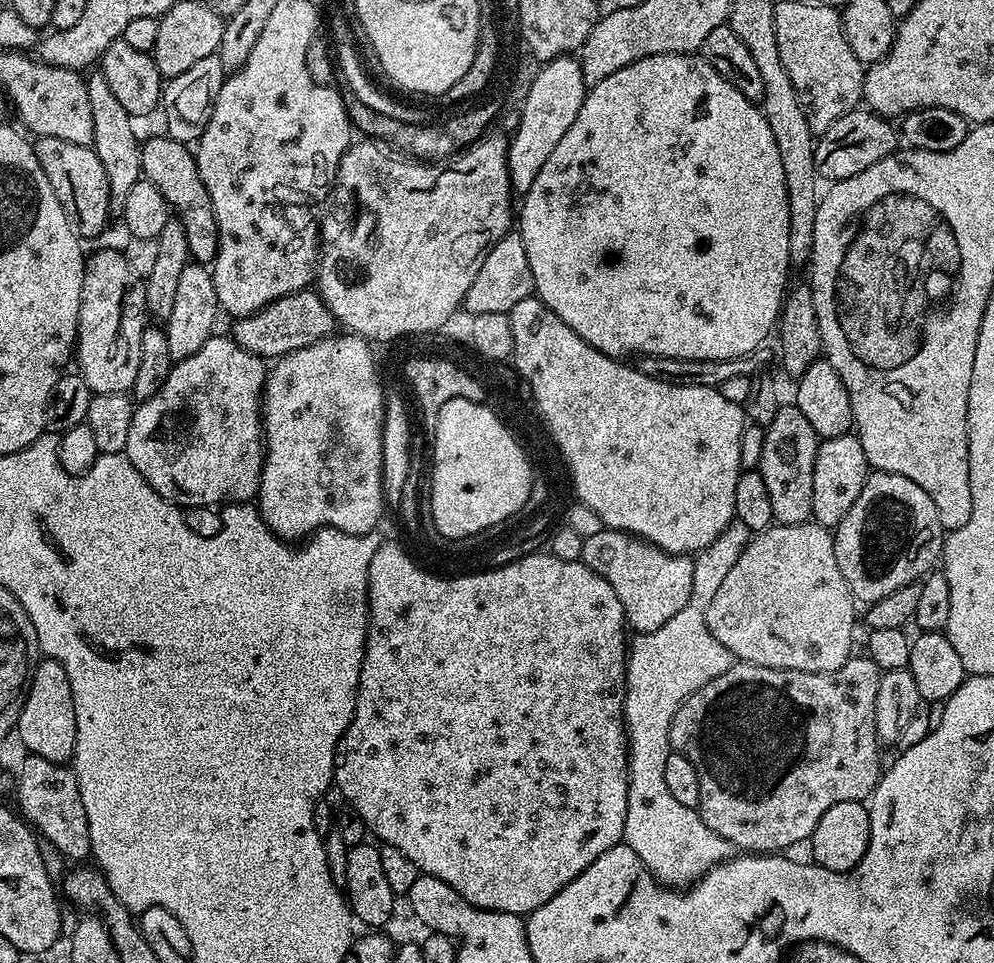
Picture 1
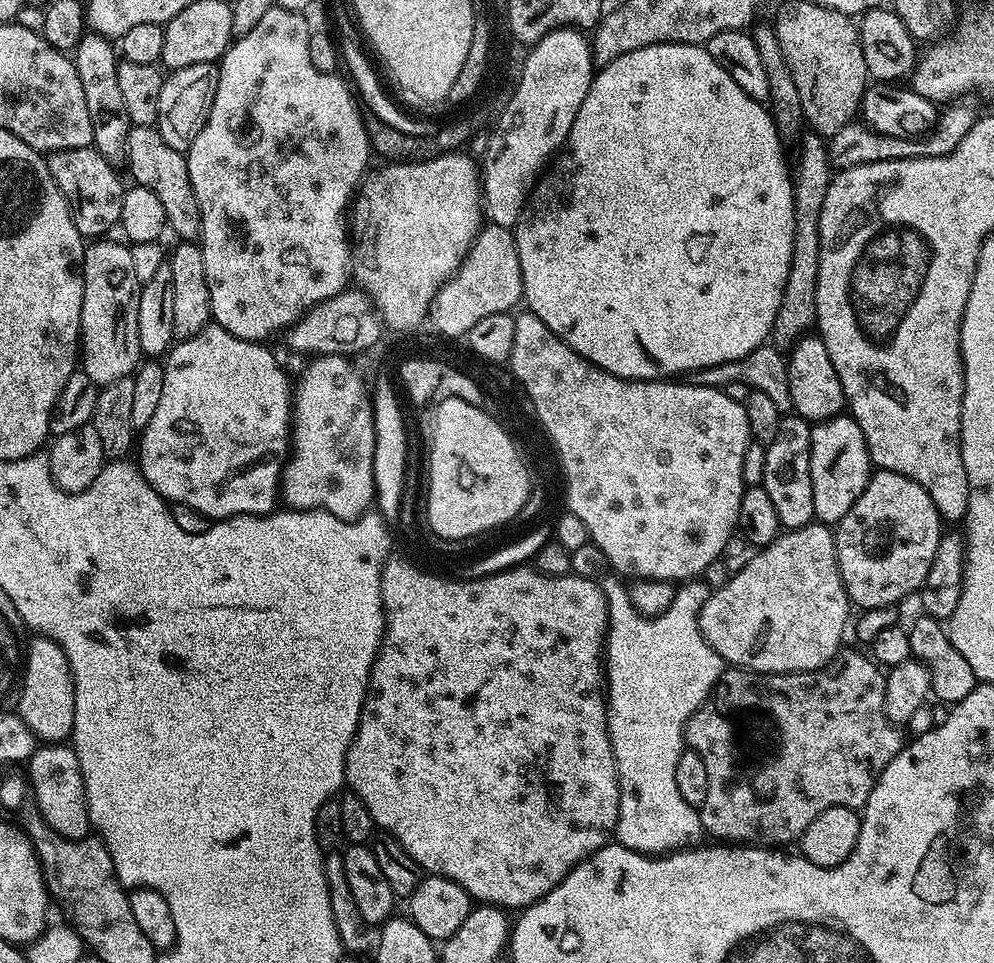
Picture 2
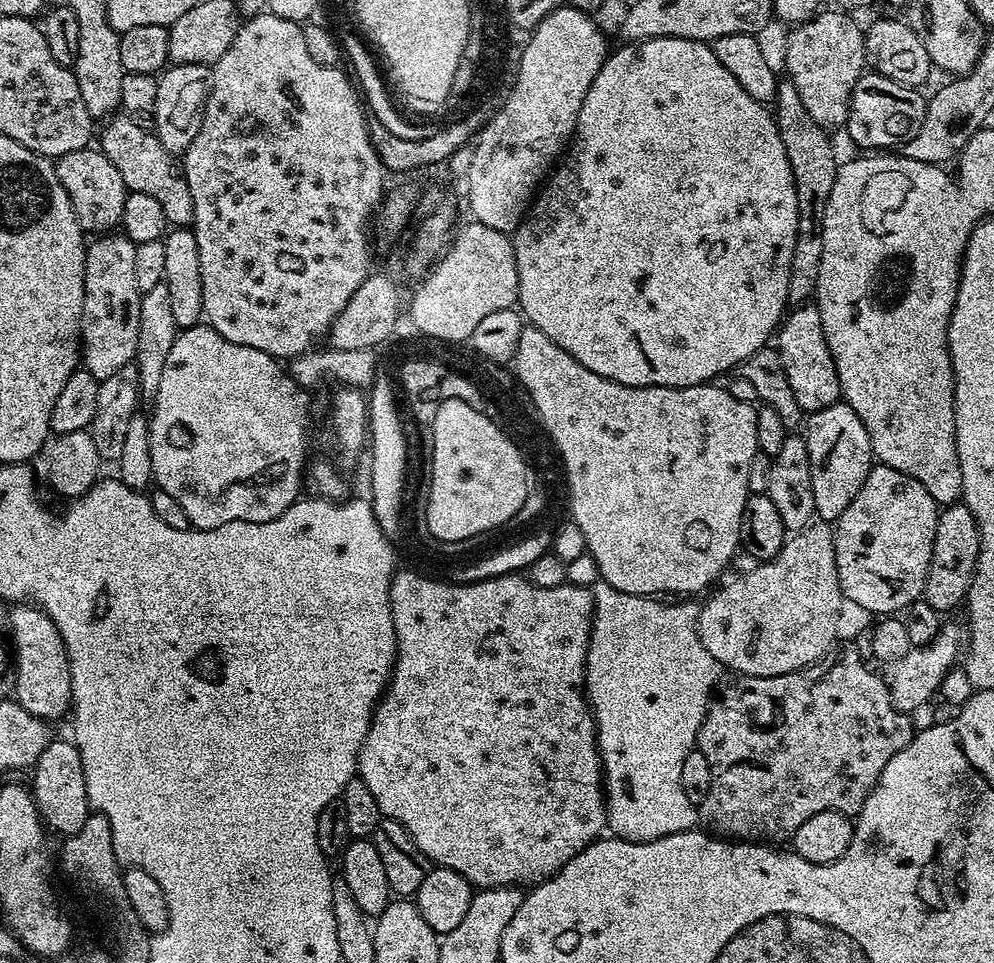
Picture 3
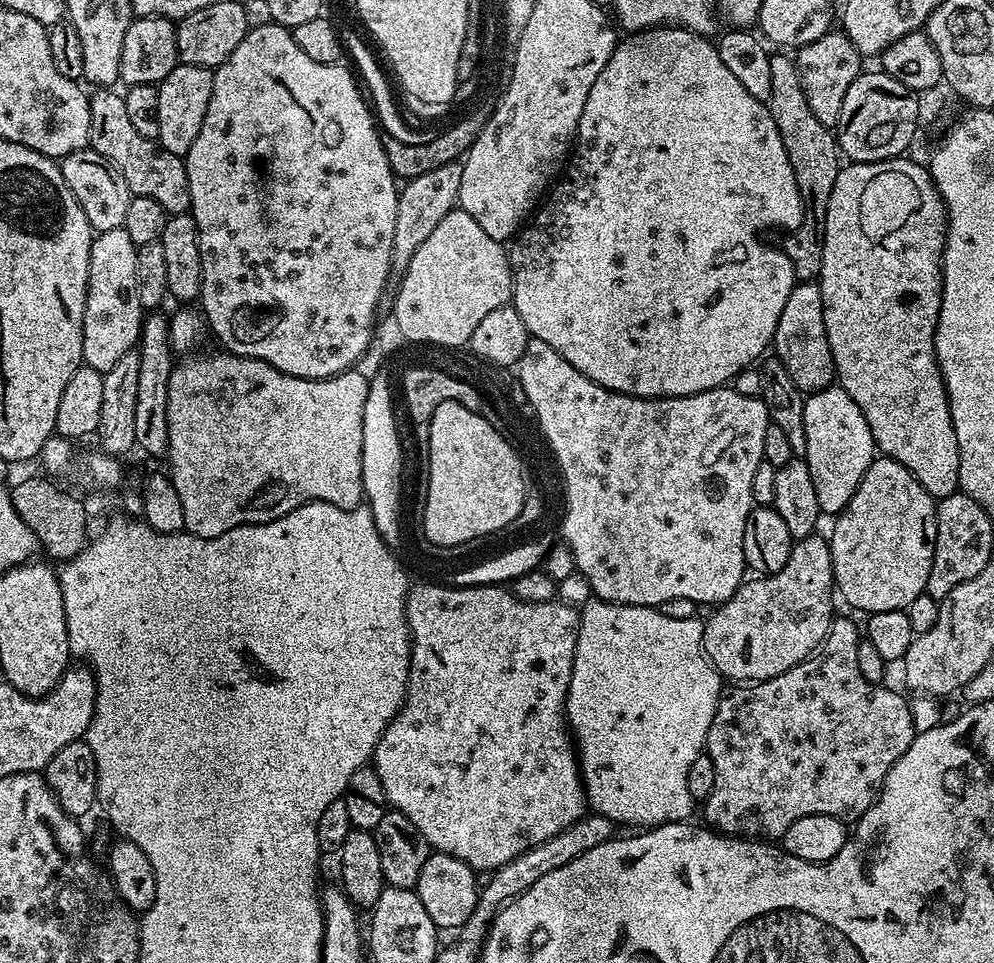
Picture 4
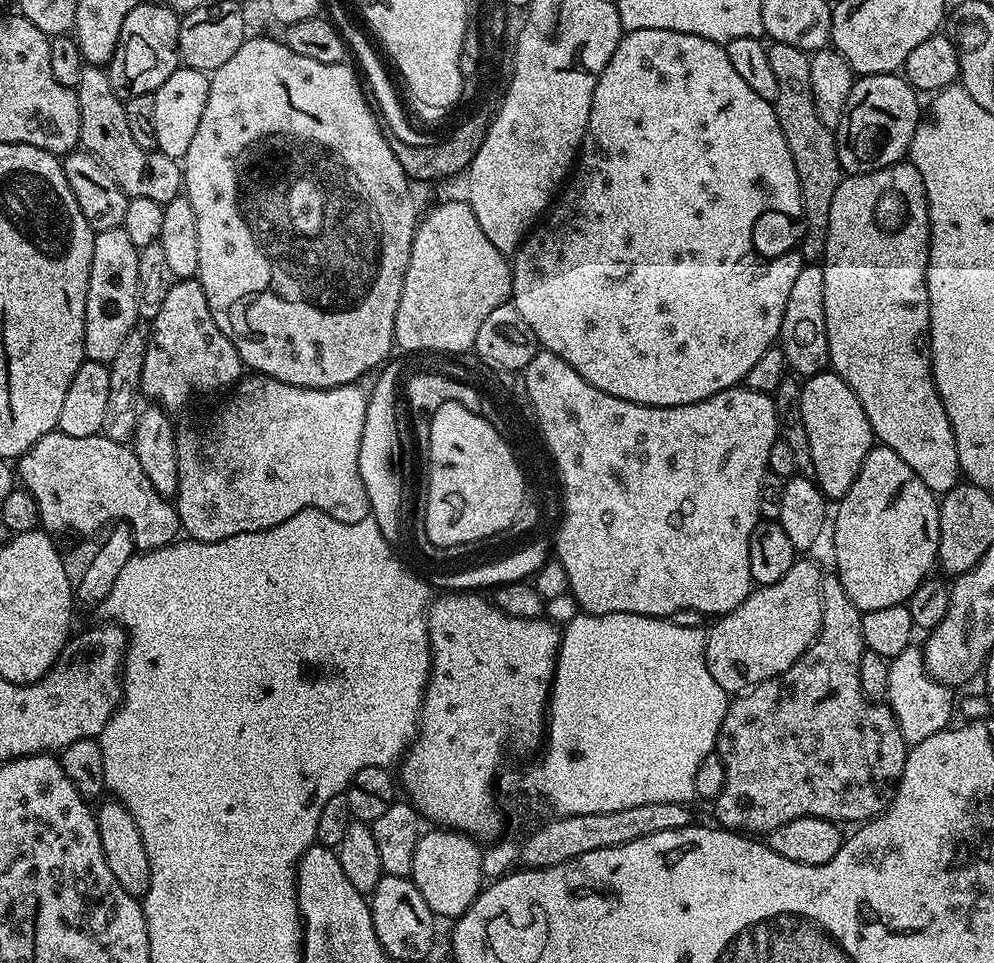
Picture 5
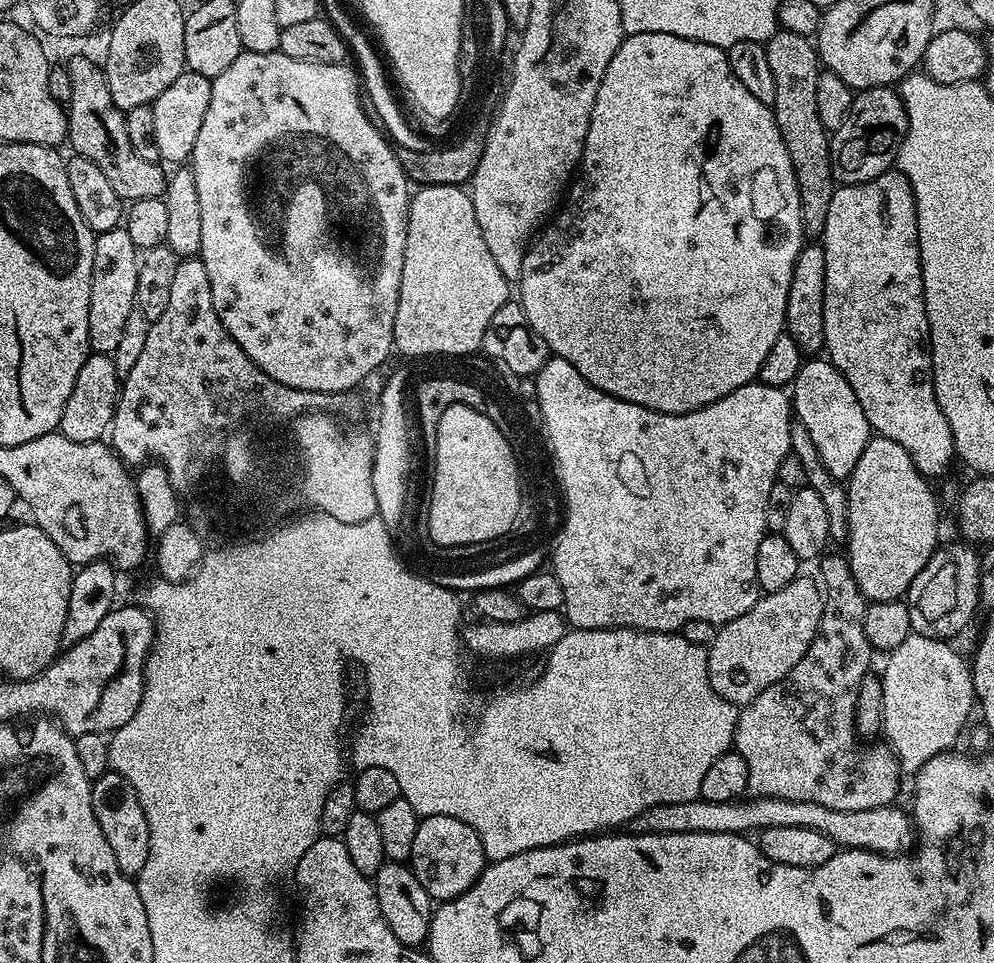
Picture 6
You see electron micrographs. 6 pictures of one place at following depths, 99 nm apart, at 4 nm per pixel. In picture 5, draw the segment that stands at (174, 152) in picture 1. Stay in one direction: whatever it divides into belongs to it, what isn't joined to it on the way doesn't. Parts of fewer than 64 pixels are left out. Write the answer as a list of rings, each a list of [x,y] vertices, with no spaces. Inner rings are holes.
[[[84,66],[80,69],[80,87],[75,89],[80,103],[79,147],[91,156],[96,156],[106,170],[122,186],[129,198],[154,198],[154,202],[165,205],[182,192],[182,168],[173,157],[159,150],[143,148],[130,135],[126,123],[124,101],[114,94],[107,71],[100,66]]]

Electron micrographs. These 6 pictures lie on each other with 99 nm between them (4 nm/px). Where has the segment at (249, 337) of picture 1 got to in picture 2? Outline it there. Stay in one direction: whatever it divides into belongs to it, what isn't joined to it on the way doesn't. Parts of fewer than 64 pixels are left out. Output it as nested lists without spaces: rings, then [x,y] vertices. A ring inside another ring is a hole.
[[[345,290],[336,296],[326,298],[309,308],[287,329],[288,348],[301,352],[305,357],[347,356],[355,357],[355,352],[364,352],[380,340],[382,322],[374,313],[371,301],[358,290]]]

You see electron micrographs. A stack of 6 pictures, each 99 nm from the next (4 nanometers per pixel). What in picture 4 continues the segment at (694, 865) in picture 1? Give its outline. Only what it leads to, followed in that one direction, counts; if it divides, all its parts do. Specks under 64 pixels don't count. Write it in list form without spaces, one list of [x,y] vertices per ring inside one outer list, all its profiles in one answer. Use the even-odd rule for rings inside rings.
[[[590,598],[579,609],[580,625],[578,626],[578,642],[574,650],[574,670],[570,674],[570,690],[564,714],[568,727],[574,737],[580,761],[580,774],[586,789],[586,800],[593,813],[610,818],[617,825],[640,824],[641,829],[647,830],[657,824],[679,824],[687,821],[694,807],[690,794],[690,785],[686,778],[690,774],[690,766],[694,758],[698,758],[708,742],[710,722],[714,722],[716,707],[722,695],[722,677],[715,666],[708,661],[704,654],[704,620],[695,620],[692,616],[667,616],[667,611],[646,606],[630,606],[615,604]]]

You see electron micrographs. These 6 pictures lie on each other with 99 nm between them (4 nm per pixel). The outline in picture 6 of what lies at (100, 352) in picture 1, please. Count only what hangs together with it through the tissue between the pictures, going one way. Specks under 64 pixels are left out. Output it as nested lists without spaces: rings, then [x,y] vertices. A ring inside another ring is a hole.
[[[123,226],[106,230],[94,242],[94,270],[90,286],[90,330],[88,346],[92,352],[110,354],[122,339],[126,318],[136,308],[136,287],[141,253]]]

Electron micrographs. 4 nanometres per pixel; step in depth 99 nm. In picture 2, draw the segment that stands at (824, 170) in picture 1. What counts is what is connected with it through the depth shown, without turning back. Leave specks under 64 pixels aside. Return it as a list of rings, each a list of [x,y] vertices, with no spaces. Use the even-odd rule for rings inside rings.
[[[956,102],[939,113],[938,127],[931,134],[916,139],[907,140],[906,138],[894,138],[881,132],[875,132],[863,122],[853,122],[842,126],[838,134],[834,134],[827,141],[828,163],[833,169],[853,168],[859,164],[869,164],[870,162],[882,162],[883,160],[905,160],[911,156],[945,156],[950,154],[970,134],[970,126],[978,118],[977,113],[972,113],[967,108],[967,103]]]

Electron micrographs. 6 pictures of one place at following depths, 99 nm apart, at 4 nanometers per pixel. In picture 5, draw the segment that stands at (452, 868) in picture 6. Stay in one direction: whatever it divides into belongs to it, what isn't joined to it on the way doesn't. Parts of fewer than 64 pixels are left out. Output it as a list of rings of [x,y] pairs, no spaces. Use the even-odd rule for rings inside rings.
[[[443,826],[425,831],[414,850],[414,866],[410,879],[418,886],[418,894],[426,898],[426,906],[430,906],[433,917],[449,916],[455,918],[465,912],[476,901],[486,874],[480,865],[481,845],[471,836],[463,832]]]

